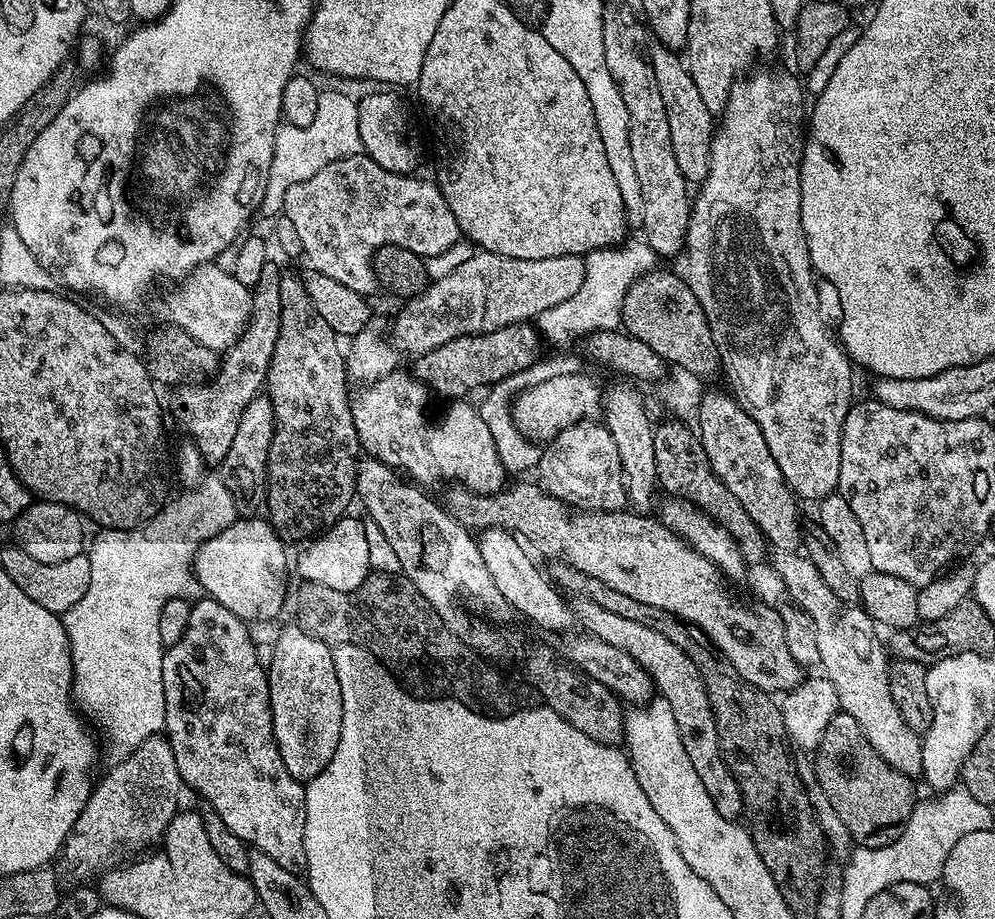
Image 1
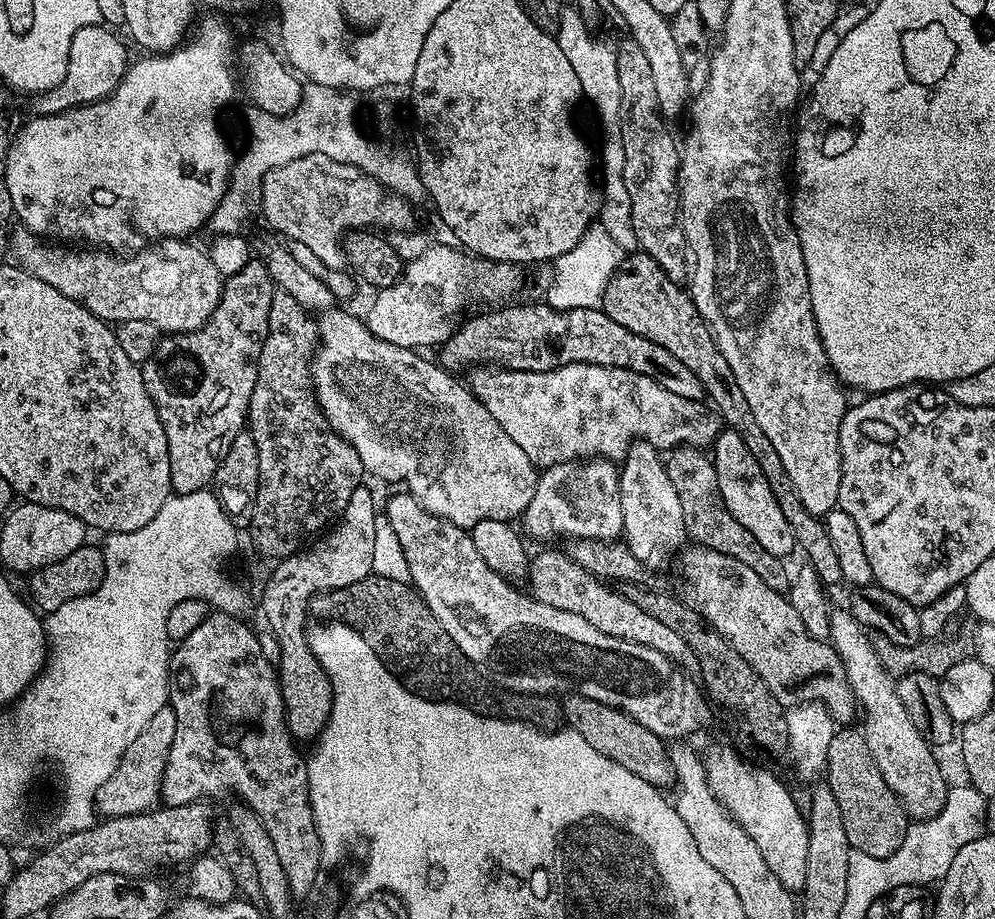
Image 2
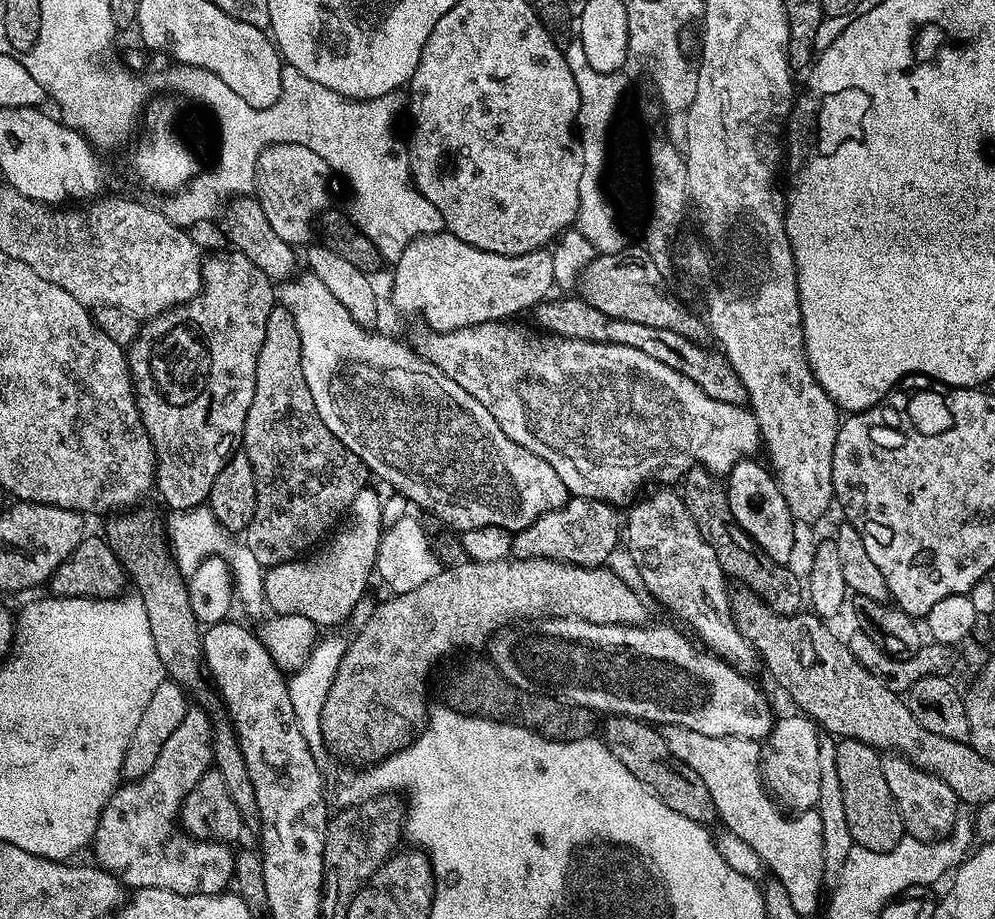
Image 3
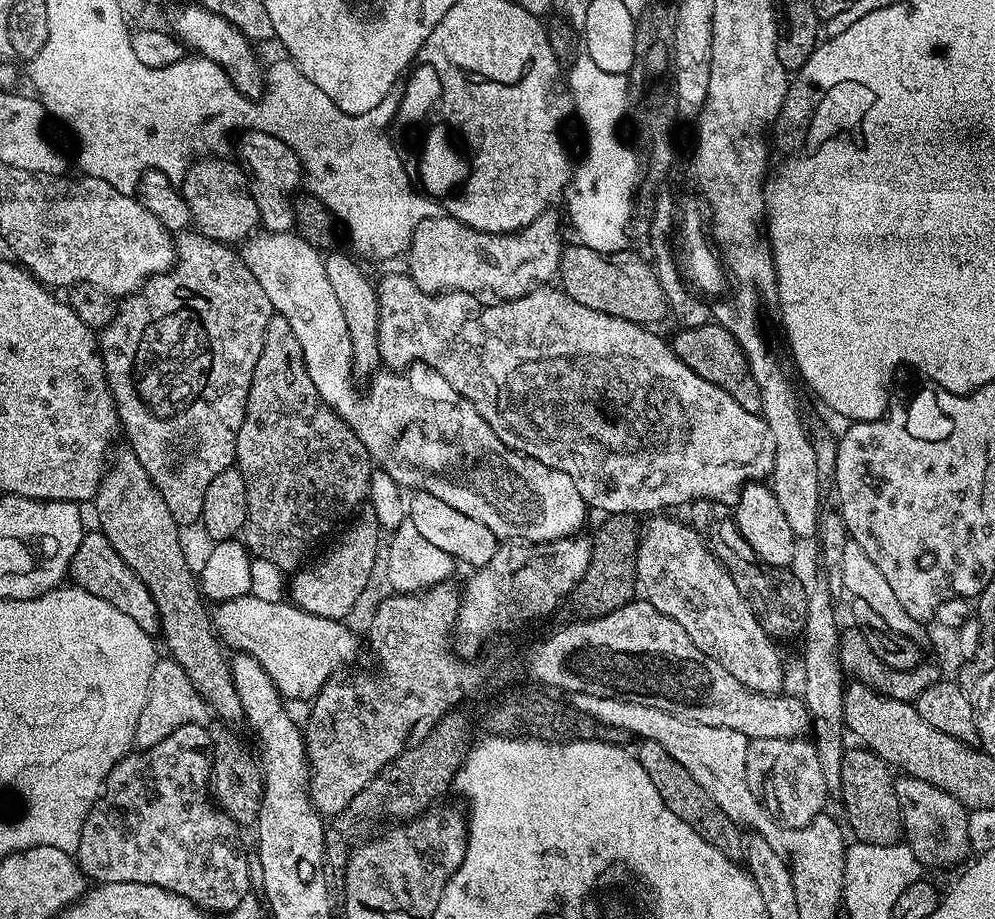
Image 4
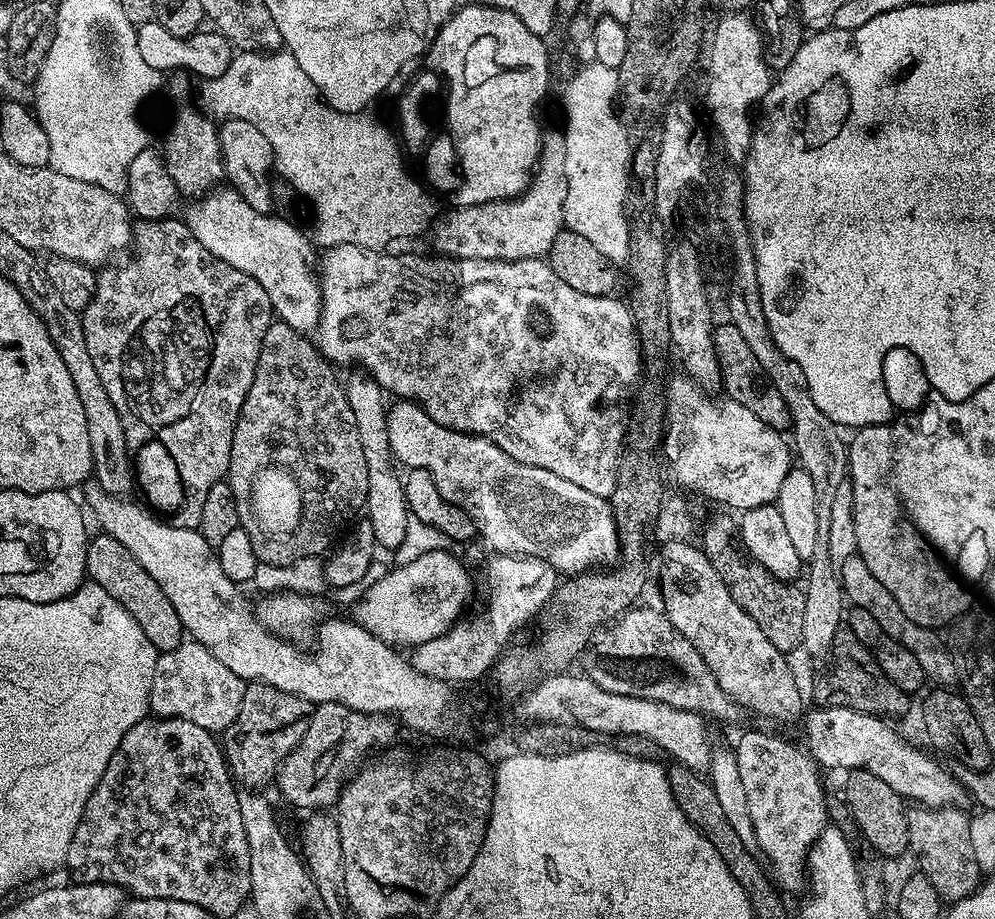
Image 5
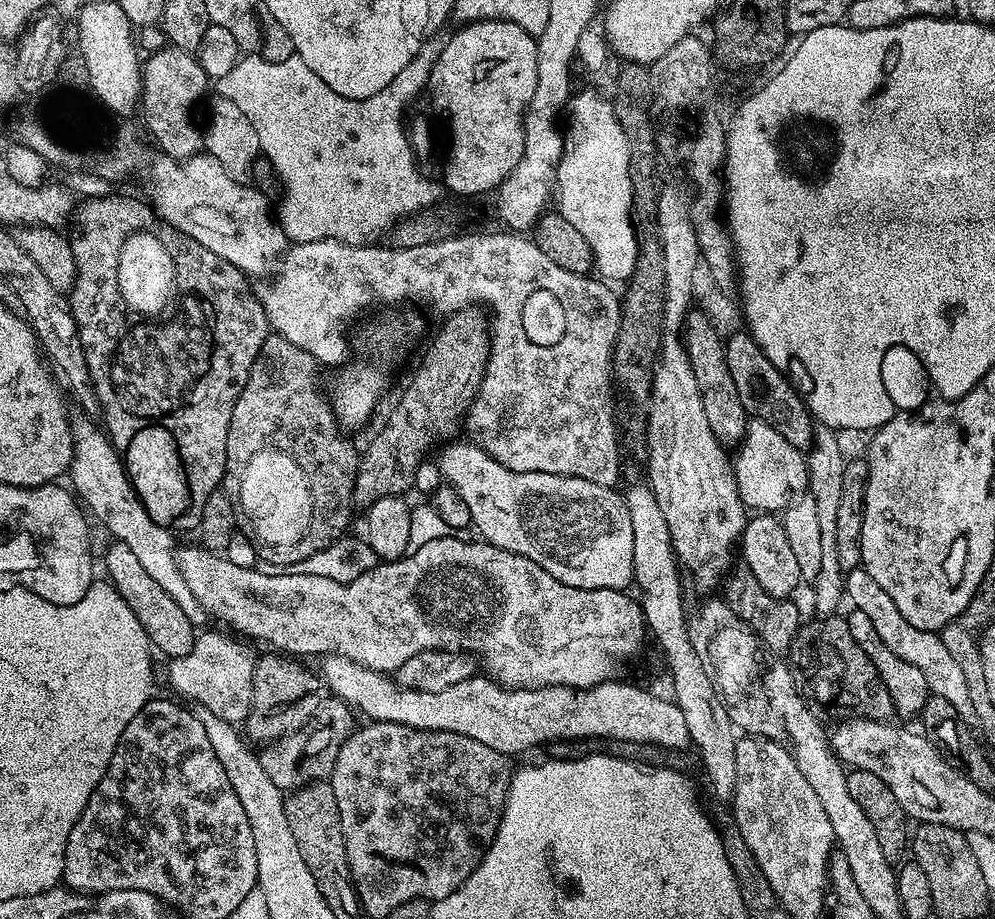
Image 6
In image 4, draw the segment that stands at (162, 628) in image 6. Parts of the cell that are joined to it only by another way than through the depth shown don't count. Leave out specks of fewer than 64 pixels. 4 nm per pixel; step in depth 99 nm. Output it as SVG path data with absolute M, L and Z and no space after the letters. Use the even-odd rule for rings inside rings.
M98 530L85 531L78 550L74 550L68 576L75 587L94 594L94 598L102 598L102 602L110 602L110 606L134 618L147 636L160 636L158 606L154 606L154 598L150 598L150 590L146 590L146 582L142 582L142 578L138 578L138 574L134 574L126 562L122 562L118 550L114 550L114 546L110 546L110 542Z

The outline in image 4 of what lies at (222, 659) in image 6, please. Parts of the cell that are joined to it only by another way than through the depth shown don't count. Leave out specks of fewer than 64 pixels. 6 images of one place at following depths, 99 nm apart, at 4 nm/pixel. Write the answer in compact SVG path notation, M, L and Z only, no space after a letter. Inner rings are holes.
M171 658L157 659L154 674L150 674L150 690L146 690L146 706L142 706L142 714L138 714L138 726L134 726L134 745L137 749L153 748L162 742L174 730L187 724L207 725L210 720L210 709L206 701L198 694L194 682Z

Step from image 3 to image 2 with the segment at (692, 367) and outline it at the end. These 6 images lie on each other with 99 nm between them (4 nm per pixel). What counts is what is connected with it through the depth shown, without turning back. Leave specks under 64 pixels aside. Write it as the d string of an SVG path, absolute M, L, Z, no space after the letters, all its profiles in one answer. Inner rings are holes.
M540 302L540 304L516 304L513 308L500 308L497 312L488 312L485 316L476 316L473 320L466 321L462 328L457 327L449 339L445 341L439 349L438 353L440 353L441 360L439 360L439 363L444 366L452 366L448 364L499 366L501 368L511 368L514 372L553 372L554 369L561 368L567 364L597 364L598 366L614 366L615 368L632 368L638 374L646 374L646 378L654 378L654 382L666 386L666 390L670 390L670 394L678 394L678 398L699 401L705 399L702 382L698 382L698 378L694 378L693 372L686 370L686 365L682 362L678 362L678 358L674 358L674 354L670 354L670 350L658 346L658 342L650 342L650 338L642 338L642 334L634 334L630 330L626 330L626 326L618 326L618 322L614 322L614 318L610 318L603 310L596 306L561 310L559 307L553 306L551 303Z

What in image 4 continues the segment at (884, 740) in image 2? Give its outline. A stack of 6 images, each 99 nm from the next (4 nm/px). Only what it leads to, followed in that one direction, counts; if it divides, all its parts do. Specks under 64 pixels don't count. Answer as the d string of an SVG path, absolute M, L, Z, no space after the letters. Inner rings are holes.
M900 774L895 777L894 783L900 807L902 836L914 850L918 862L928 870L952 868L960 863L963 865L970 856L969 809L950 798L946 790L938 790L938 786L930 782L922 782L922 778Z

